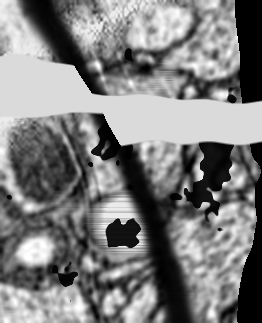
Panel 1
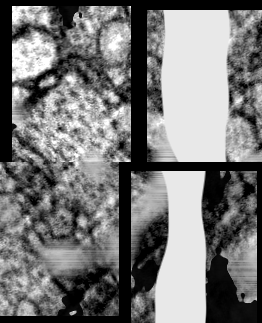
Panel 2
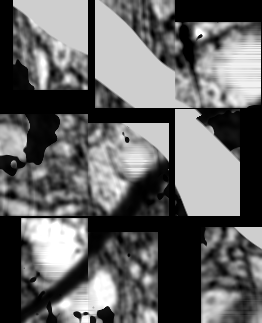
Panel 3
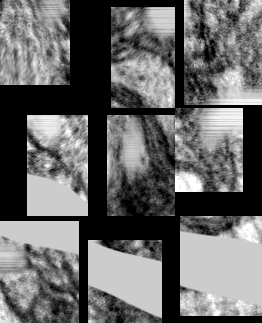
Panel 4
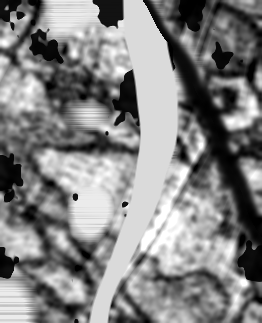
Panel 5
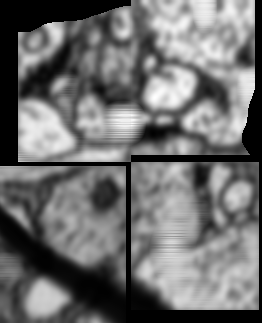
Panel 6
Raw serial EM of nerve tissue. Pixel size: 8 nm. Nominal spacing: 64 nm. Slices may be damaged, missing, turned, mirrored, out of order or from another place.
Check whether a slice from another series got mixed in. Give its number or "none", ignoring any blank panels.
5

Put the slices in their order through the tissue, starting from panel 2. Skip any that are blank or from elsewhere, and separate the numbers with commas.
2, 4, 3, 1, 6

